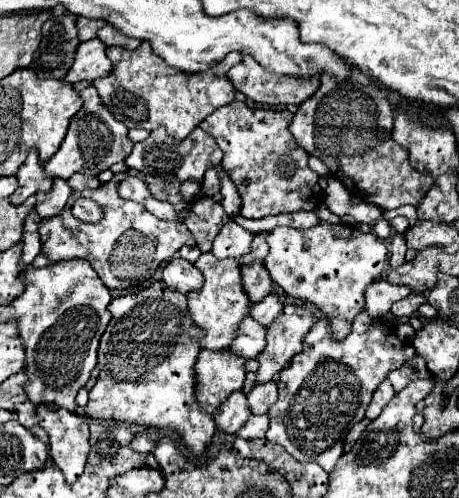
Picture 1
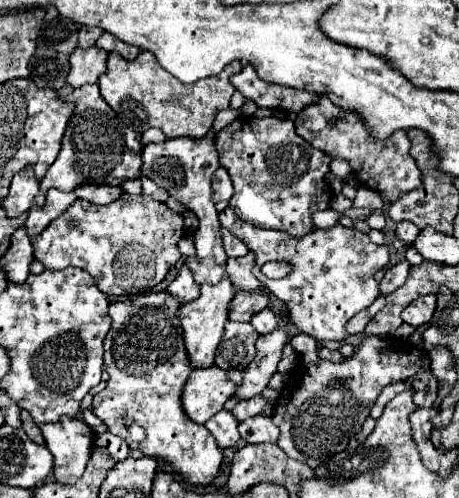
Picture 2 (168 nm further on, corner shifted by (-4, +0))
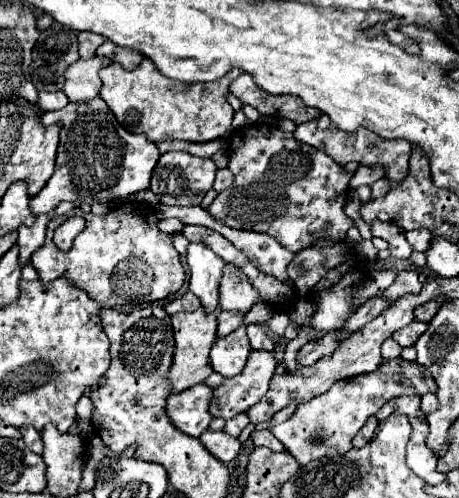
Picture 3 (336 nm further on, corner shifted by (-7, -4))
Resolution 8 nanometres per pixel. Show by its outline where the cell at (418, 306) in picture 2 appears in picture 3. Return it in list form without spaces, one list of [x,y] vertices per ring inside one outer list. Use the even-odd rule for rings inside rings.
[[[429,300],[427,304],[421,304],[419,308],[415,308],[415,320],[421,320],[421,322],[429,322],[437,310],[441,308],[443,300]]]

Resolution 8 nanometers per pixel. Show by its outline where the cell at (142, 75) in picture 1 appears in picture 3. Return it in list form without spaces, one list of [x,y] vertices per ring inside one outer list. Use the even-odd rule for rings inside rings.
[[[143,60],[135,70],[125,70],[119,64],[109,64],[101,70],[101,98],[107,102],[117,122],[131,134],[145,134],[149,142],[161,140],[185,140],[185,142],[211,142],[217,138],[229,136],[233,108],[227,104],[225,94],[229,84],[235,78],[235,72],[229,72],[217,82],[205,84],[179,84],[163,76],[151,60]]]

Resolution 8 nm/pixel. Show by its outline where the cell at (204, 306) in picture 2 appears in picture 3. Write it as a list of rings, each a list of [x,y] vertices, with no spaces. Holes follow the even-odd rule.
[[[199,308],[195,312],[179,312],[171,316],[171,324],[173,324],[173,336],[175,336],[175,356],[169,372],[169,384],[171,384],[171,392],[175,394],[205,382],[213,374],[213,368],[209,364],[209,350],[217,338],[215,336],[217,316],[207,314],[205,308]]]

